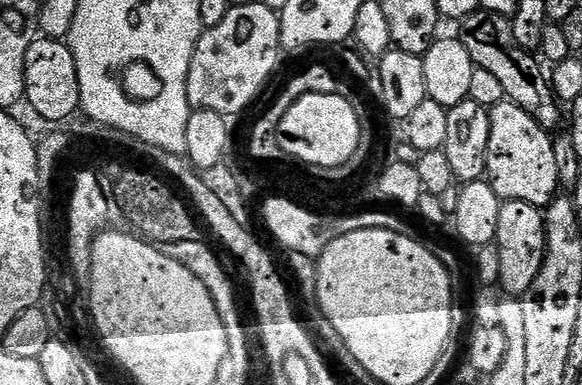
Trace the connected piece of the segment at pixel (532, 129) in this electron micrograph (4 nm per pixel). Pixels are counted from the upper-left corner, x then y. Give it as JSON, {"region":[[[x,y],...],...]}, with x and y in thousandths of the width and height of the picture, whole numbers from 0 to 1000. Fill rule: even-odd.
{"region":[[[871,257],[844,275],[842,330],[835,468],[840,481],[849,486],[861,525],[888,522],[890,527],[911,527],[923,538],[936,538],[935,532],[945,530],[955,488],[962,481],[962,418],[955,410],[954,382],[948,379],[950,348],[943,338],[933,335],[904,288],[897,288],[897,278],[890,278],[881,262]]]}

